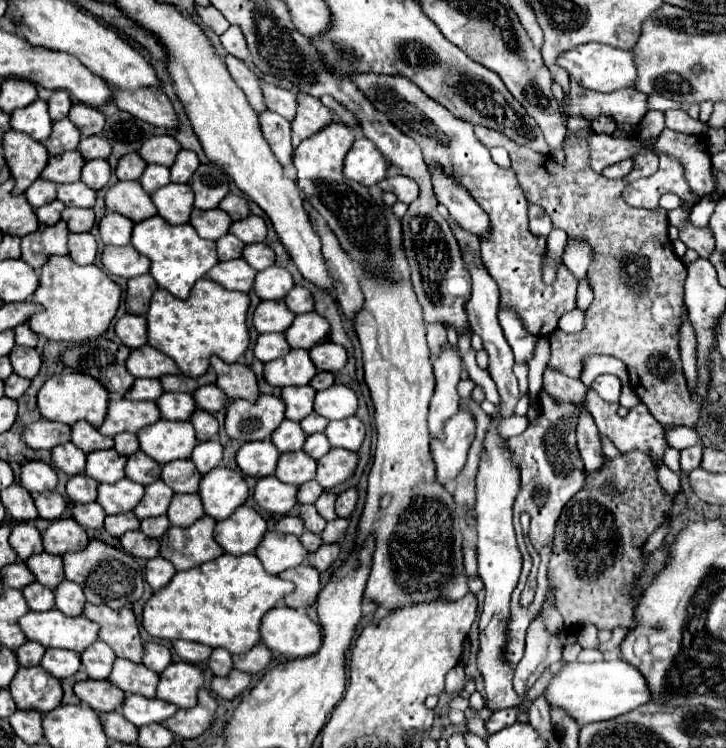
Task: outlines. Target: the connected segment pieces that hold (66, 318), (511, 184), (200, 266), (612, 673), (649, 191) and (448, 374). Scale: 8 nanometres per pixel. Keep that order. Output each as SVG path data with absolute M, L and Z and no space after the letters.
M49 256L47 264L39 270L39 288L31 300L43 306L43 312L37 312L27 322L35 334L49 340L81 342L87 338L97 338L109 328L119 308L121 288L95 264L79 266L71 262L69 256Z
M373 72L353 74L355 86L367 96L367 100L375 106L375 110L383 112L405 136L411 136L423 150L423 158L429 168L441 174L447 174L473 196L473 200L489 214L491 218L491 238L479 238L479 248L475 248L475 238L467 236L457 222L449 220L453 234L463 246L463 256L467 262L481 264L489 270L503 292L505 304L511 304L521 314L527 330L535 336L549 336L557 330L557 322L565 312L571 312L575 304L577 280L567 270L567 266L557 268L557 276L553 284L545 284L541 280L543 256L547 252L547 236L535 236L529 230L528 202L523 196L515 172L503 170L493 164L489 150L479 142L473 132L473 124L453 116L439 102L429 98L415 86L411 80L403 76L383 76Z
M151 216L137 222L133 226L131 244L135 250L139 250L143 256L151 260L149 274L157 280L157 284L181 300L185 300L193 284L219 262L213 240L199 238L195 228L191 228L191 224L169 226L165 220L161 220L161 216Z
M617 658L617 660L601 660L591 664L581 664L581 662L567 664L545 690L545 698L551 706L557 704L565 708L577 720L577 724L583 726L589 722L611 720L625 712L631 712L647 704L653 698L653 694L643 674L629 662Z
M659 154L657 172L649 178L631 182L623 190L623 198L633 207L653 210L659 206L659 199L665 192L675 192L685 202L697 202L699 200L699 196L687 186L683 164L669 154Z
M447 344L437 360L433 360L435 368L435 394L429 406L429 432L431 438L443 438L445 422L457 414L459 410L459 394L457 382L461 372L459 354Z

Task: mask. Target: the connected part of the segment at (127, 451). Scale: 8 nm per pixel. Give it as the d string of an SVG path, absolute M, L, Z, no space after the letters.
M117 434L115 438L115 450L121 454L121 456L131 456L139 450L139 442L137 442L137 436L135 434Z

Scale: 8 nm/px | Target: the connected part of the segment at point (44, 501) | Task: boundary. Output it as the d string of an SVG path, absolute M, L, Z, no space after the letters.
M39 492L39 494L33 494L33 500L35 500L35 508L39 516L49 522L57 520L67 506L65 498L57 492Z

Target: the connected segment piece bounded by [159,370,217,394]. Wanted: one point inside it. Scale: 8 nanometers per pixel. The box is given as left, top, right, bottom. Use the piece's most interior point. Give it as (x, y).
(178, 383)

